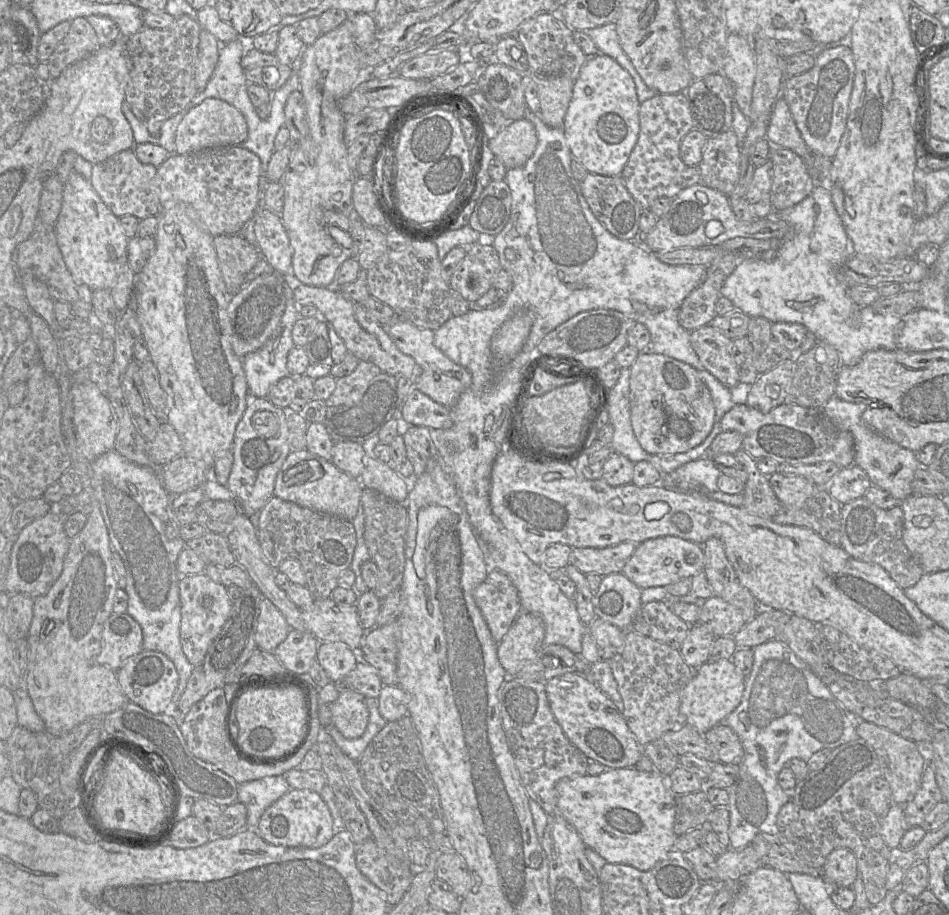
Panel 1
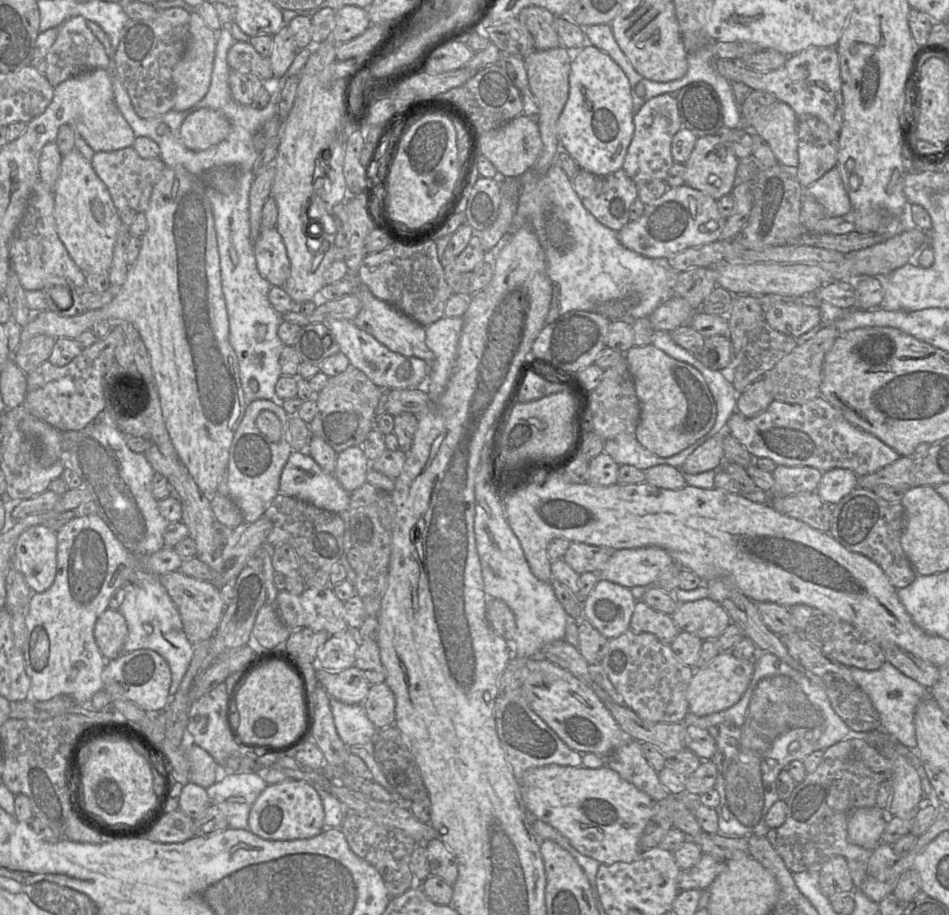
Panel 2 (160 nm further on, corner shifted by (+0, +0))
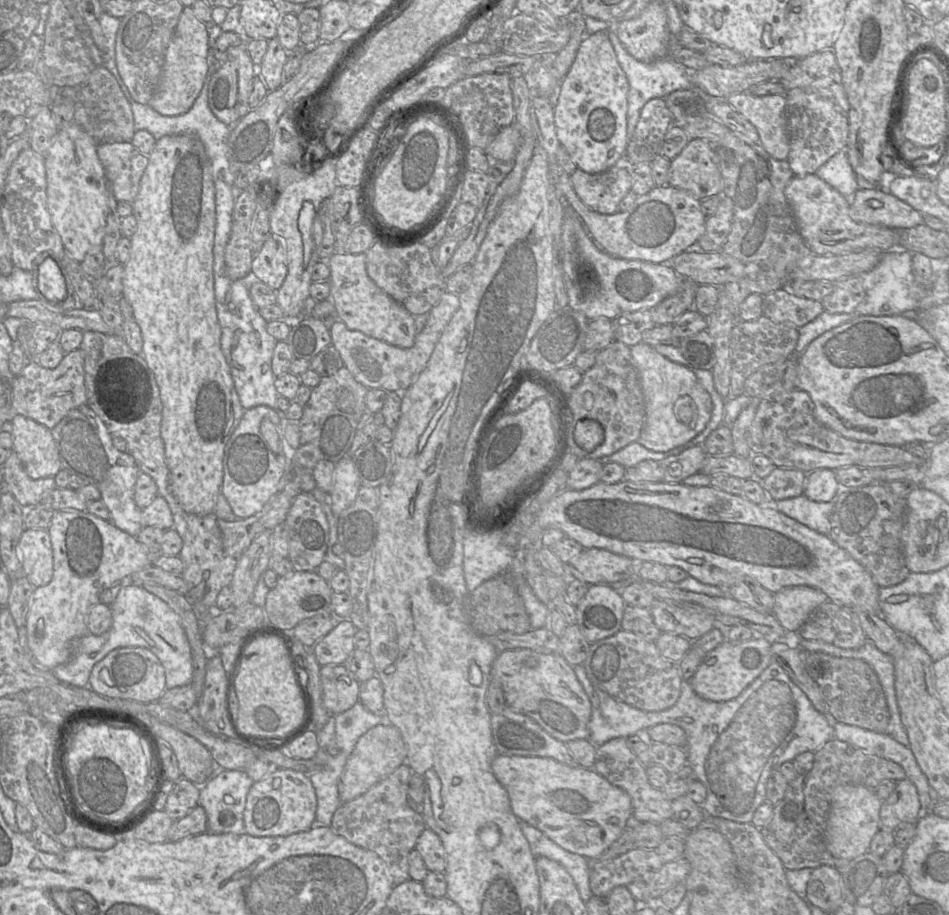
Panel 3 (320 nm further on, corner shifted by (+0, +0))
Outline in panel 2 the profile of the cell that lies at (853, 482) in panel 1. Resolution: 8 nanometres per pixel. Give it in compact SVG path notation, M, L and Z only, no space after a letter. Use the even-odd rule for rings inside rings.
M834 468L823 473L816 492L828 504L836 505L858 487L858 478L849 469Z

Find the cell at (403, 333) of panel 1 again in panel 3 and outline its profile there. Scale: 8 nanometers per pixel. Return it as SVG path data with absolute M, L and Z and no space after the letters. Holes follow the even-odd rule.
M334 253L328 260L330 268L330 300L335 307L335 315L350 330L357 330L375 339L400 348L414 345L414 316L379 288L366 271L366 254Z

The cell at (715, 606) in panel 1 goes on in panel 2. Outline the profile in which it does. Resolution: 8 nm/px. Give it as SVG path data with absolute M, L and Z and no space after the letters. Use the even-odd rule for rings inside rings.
M703 598L696 601L679 603L671 614L680 631L689 632L701 640L716 640L732 623L728 612L711 598Z

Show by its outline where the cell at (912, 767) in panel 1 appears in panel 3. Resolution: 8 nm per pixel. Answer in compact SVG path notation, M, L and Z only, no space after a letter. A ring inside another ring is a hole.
M905 778L897 782L896 789L881 804L880 829L894 831L904 823L916 823L922 814L928 812L929 811L923 811L915 785L912 783L910 779Z

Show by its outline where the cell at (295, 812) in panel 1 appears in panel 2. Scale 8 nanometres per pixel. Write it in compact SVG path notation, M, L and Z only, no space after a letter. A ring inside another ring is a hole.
M286 779L267 785L258 796L248 816L248 829L266 840L308 839L326 829L324 817L323 804L314 787L305 781Z

